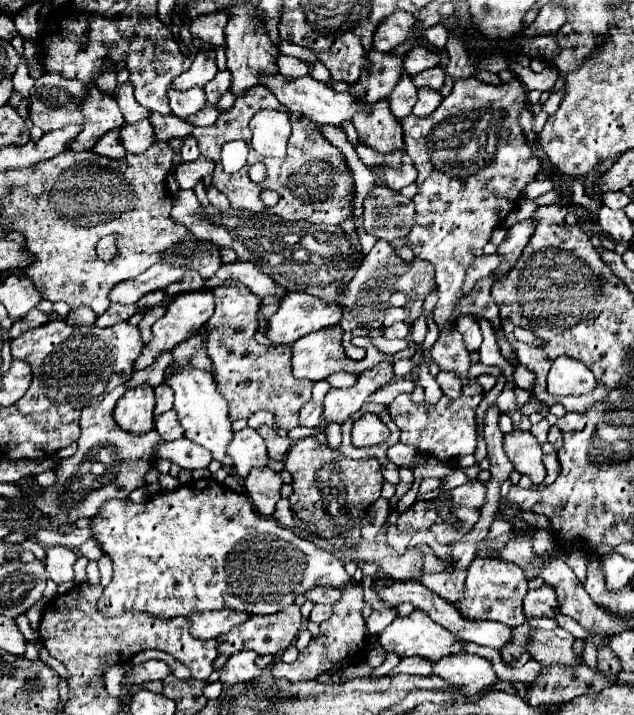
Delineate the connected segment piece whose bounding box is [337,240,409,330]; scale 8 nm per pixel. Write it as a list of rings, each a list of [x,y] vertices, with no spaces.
[[[377,240],[373,250],[363,258],[363,264],[359,266],[357,274],[353,280],[345,286],[345,290],[339,294],[337,304],[343,308],[343,318],[341,318],[341,328],[343,330],[357,330],[357,328],[383,328],[383,318],[385,310],[389,308],[389,298],[393,296],[393,278],[397,274],[405,274],[407,270],[407,260],[395,254],[395,248],[385,242]]]

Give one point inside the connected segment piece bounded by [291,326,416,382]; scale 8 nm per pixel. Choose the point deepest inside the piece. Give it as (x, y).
(316, 355)

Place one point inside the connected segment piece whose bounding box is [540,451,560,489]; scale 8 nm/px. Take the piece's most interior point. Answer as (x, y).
(550, 461)

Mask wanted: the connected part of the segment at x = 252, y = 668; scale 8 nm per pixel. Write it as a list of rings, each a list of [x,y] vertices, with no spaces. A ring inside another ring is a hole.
[[[245,650],[245,652],[233,654],[225,662],[221,678],[219,678],[219,682],[223,684],[223,688],[229,688],[229,686],[241,684],[241,682],[253,682],[253,680],[257,680],[259,674],[263,672],[257,666],[257,662],[255,662],[257,658],[259,658],[259,654],[253,654],[253,650]]]

